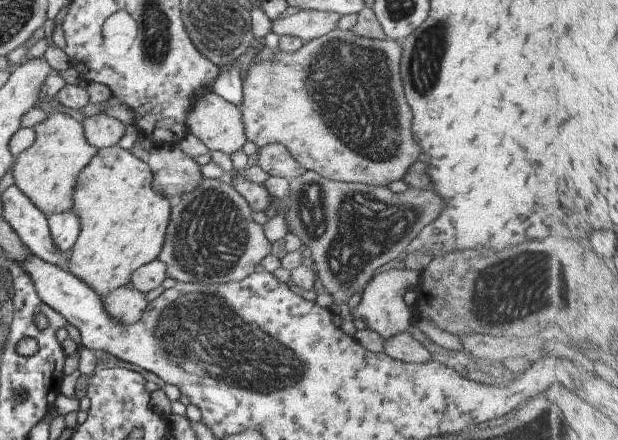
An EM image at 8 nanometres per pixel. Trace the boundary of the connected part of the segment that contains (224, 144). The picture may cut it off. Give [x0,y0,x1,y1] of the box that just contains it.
[184,92,247,155]

